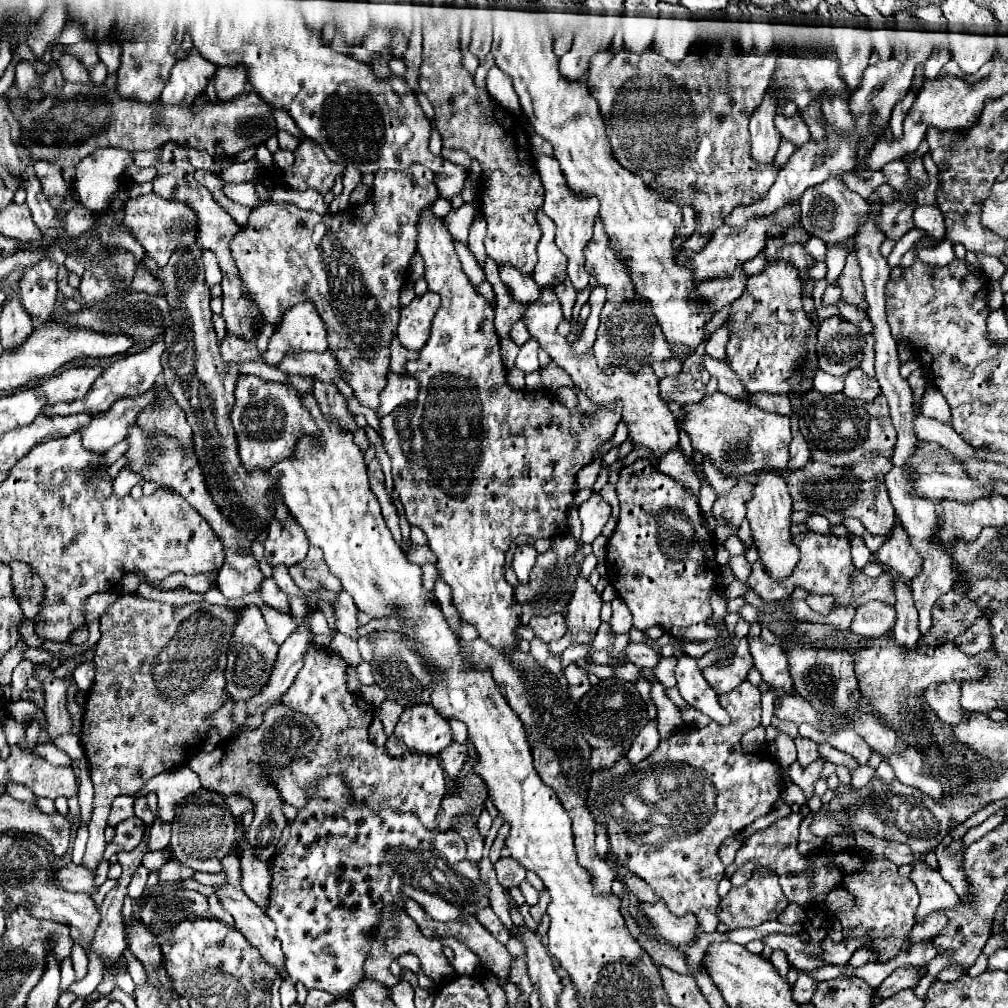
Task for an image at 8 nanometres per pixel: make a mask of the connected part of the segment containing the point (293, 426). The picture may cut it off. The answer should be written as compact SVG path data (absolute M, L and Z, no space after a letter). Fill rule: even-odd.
M241 376L237 380L235 398L237 402L231 412L231 422L237 434L239 456L247 470L269 470L271 464L293 456L295 440L299 440L299 436L319 432L319 428L315 428L315 422L311 420L311 414L303 410L299 392L291 386L285 386L281 382L263 382L263 378L255 380L255 376Z

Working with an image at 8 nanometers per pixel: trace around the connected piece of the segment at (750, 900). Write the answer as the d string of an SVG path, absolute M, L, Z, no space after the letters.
M759 868L759 872L753 872L753 876L739 888L731 888L729 894L721 900L717 916L719 922L723 922L725 926L729 926L729 930L735 928L747 928L747 926L759 926L767 920L775 920L779 912L783 912L787 908L787 898L783 896L783 890L777 882L777 876L771 876L771 872L763 872L763 868Z

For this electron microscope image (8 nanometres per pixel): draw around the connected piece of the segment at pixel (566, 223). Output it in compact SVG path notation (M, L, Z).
M539 154L537 160L535 160L535 168L537 168L537 172L541 176L541 184L545 188L543 212L557 224L555 244L569 258L567 276L573 282L575 290L581 290L581 288L585 288L589 284L589 272L585 268L583 248L591 240L591 224L593 224L593 218L599 214L599 200L595 200L595 196L579 196L579 194L571 192L571 188L567 188L567 182L563 180L561 166L559 166L559 162L553 156Z

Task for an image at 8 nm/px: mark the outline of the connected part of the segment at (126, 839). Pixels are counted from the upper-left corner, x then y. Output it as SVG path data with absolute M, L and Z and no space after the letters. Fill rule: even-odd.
M133 816L133 818L125 820L125 822L121 822L119 826L115 826L115 838L113 838L113 842L121 844L121 848L125 852L131 852L133 848L137 848L137 844L143 838L143 834L145 834L143 820L139 820L137 816Z

